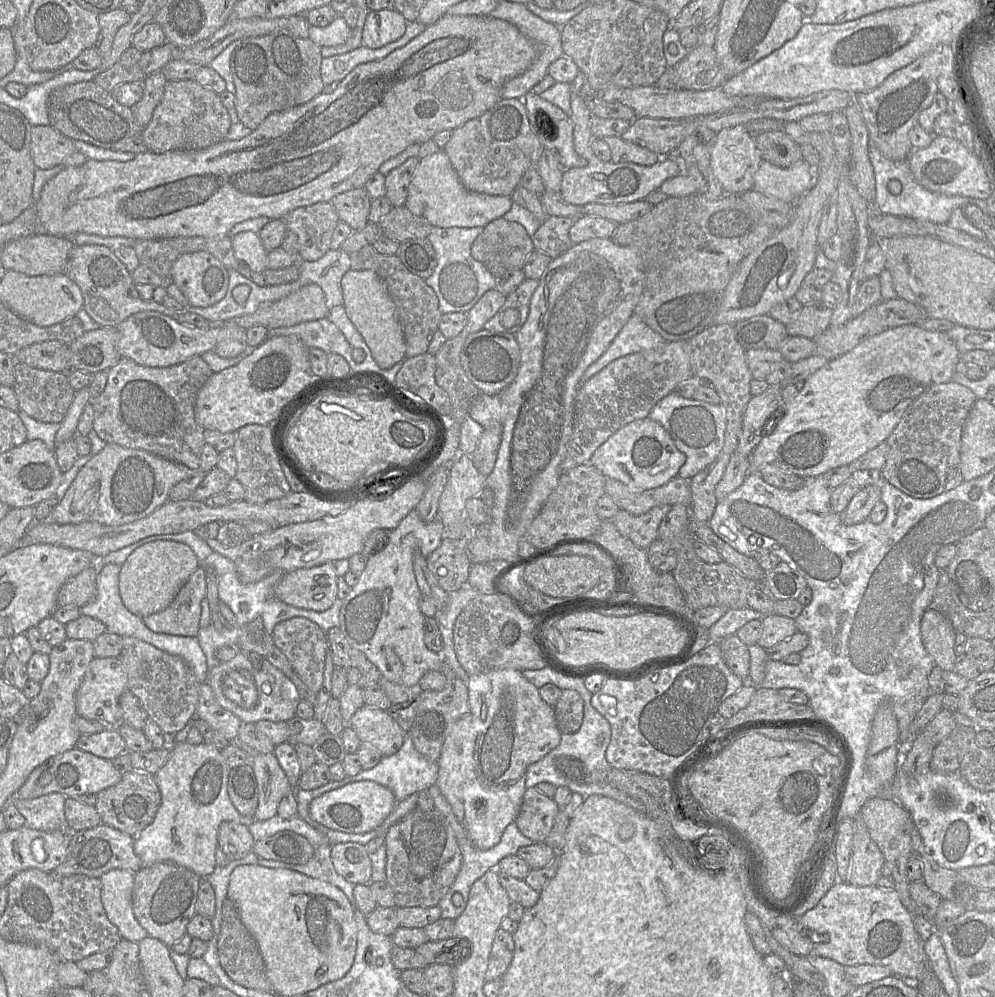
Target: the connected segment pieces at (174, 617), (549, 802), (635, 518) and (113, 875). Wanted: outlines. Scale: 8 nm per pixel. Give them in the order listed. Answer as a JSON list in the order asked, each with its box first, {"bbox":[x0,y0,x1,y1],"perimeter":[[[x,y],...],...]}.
[{"bbox":[142,565,206,637],"perimeter":[[[199,565],[164,610],[142,617],[153,632],[197,637],[200,629],[201,602],[206,597],[206,570]]]},{"bbox":[515,788,560,843],"perimeter":[[[527,788],[515,823],[520,832],[534,843],[543,843],[560,809],[554,799]]]},{"bbox":[610,505,671,551],"perimeter":[[[669,505],[656,506],[641,515],[633,515],[619,509],[610,521],[613,522],[622,536],[646,551],[652,542],[658,538],[659,524],[670,509],[671,506]]]},{"bbox":[99,869,149,943],"perimeter":[[[112,869],[99,879],[101,900],[109,921],[118,928],[121,939],[138,943],[149,935],[133,912],[135,873],[130,870]]]}]

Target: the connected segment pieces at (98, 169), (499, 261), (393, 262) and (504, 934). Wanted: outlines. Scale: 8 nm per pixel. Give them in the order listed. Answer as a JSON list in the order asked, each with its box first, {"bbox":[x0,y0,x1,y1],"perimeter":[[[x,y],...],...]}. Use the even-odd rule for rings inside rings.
[{"bbox":[34,14,538,239],"perimeter":[[[445,14],[435,23],[381,60],[373,60],[356,66],[331,93],[322,92],[310,101],[271,113],[256,129],[240,140],[224,139],[200,150],[175,150],[162,154],[146,151],[131,161],[99,161],[88,159],[80,166],[66,167],[47,181],[39,199],[34,203],[36,212],[46,233],[55,236],[74,236],[77,233],[102,237],[128,237],[133,239],[168,239],[178,237],[226,237],[231,228],[240,222],[257,217],[270,220],[283,219],[296,208],[318,202],[331,202],[332,198],[346,191],[363,187],[379,167],[415,143],[422,144],[443,130],[455,130],[466,122],[482,116],[500,99],[504,84],[525,72],[538,55],[537,46],[518,28],[502,19],[479,15]]]},{"bbox":[471,217,534,279],"perimeter":[[[502,217],[484,227],[472,245],[471,254],[499,279],[505,273],[523,269],[534,250],[526,229]]]},{"bbox":[350,245,443,358],"perimeter":[[[366,245],[350,257],[352,270],[371,270],[384,282],[396,306],[397,317],[404,333],[405,358],[426,353],[443,315],[439,309],[439,301],[434,290],[426,284],[424,279],[411,273],[397,255],[380,254],[372,245]]]},{"bbox":[485,928,514,981],"perimeter":[[[499,928],[495,934],[485,981],[501,979],[507,971],[514,954],[514,940],[511,933]]]}]

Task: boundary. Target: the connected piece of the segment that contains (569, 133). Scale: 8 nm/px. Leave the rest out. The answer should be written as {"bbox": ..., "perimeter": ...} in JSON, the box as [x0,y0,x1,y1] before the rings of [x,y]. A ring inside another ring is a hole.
{"bbox":[523,91,587,170],"perimeter":[[[530,91],[523,98],[530,125],[541,142],[544,149],[549,150],[558,160],[564,170],[576,167],[585,167],[587,160],[579,156],[574,148],[574,125],[571,117],[564,113],[559,107],[547,102],[540,95]]]}

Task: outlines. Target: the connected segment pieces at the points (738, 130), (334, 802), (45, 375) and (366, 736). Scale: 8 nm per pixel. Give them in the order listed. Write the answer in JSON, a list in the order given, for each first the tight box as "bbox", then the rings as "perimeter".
[{"bbox":[710,125,762,195],"perimeter":[[[743,125],[726,128],[717,133],[710,151],[710,166],[725,194],[740,195],[754,186],[754,175],[762,162],[754,135]]]},{"bbox":[309,781,395,834],"perimeter":[[[359,781],[313,799],[309,806],[309,814],[314,821],[332,830],[363,834],[379,826],[392,812],[395,804],[394,795],[388,788],[374,781]]]},{"bbox":[13,361,76,424],"perimeter":[[[15,361],[14,370],[13,389],[20,410],[38,421],[60,424],[69,410],[76,392],[68,381],[67,373],[34,368],[19,361]]]},{"bbox":[346,705,407,757],"perimeter":[[[368,705],[357,710],[346,726],[354,730],[362,744],[373,747],[382,757],[395,754],[407,734],[388,711]]]}]

